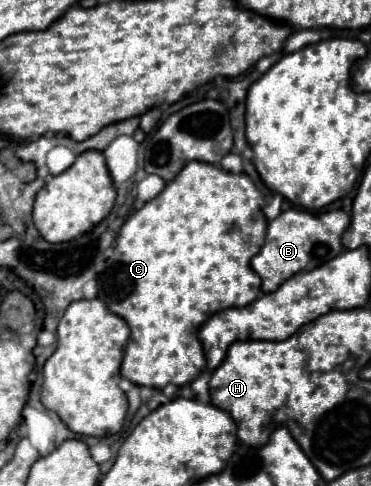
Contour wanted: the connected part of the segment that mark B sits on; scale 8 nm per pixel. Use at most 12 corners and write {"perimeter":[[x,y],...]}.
{"perimeter":[[285,210],[251,260],[263,292],[343,252],[343,210]]}

